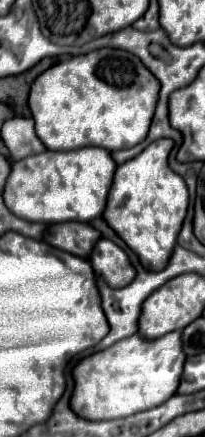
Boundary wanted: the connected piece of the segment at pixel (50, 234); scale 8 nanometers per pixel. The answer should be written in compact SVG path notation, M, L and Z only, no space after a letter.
M85 222L51 224L43 236L45 242L57 246L59 250L69 250L69 254L77 254L81 258L89 258L99 238L101 238L101 232Z

